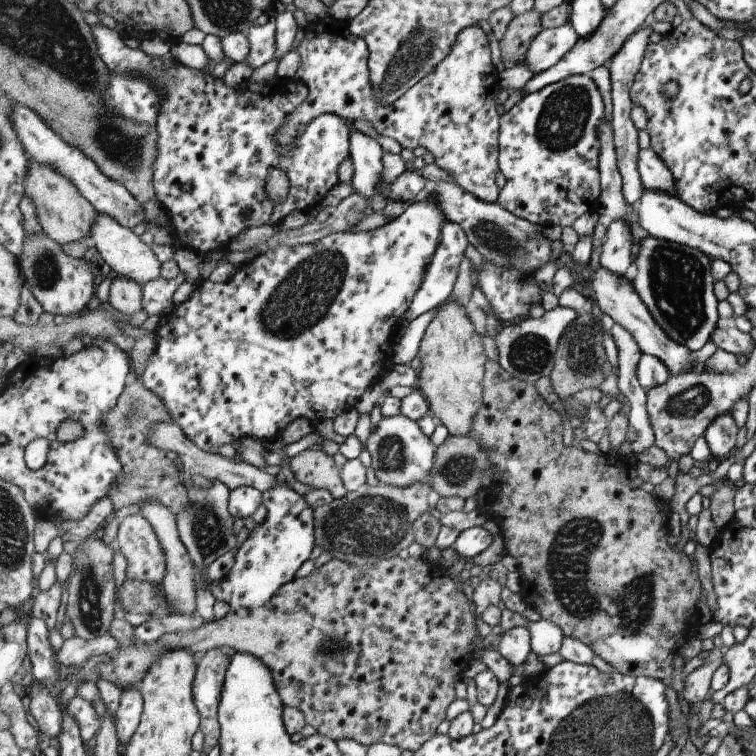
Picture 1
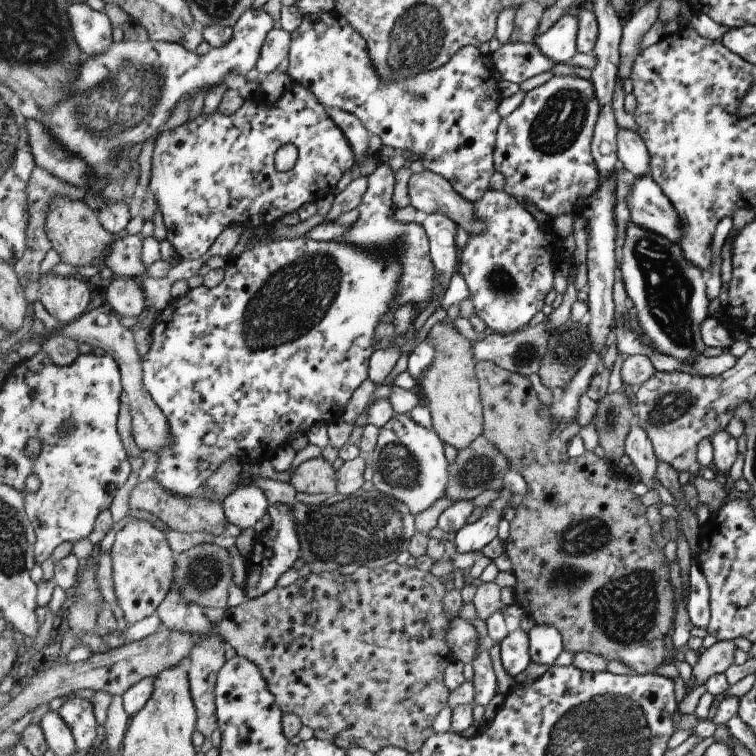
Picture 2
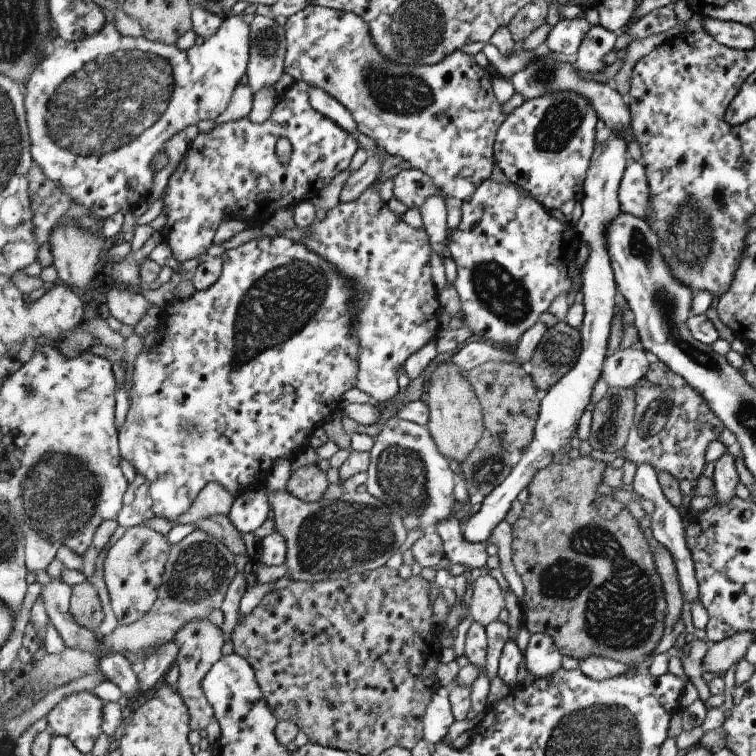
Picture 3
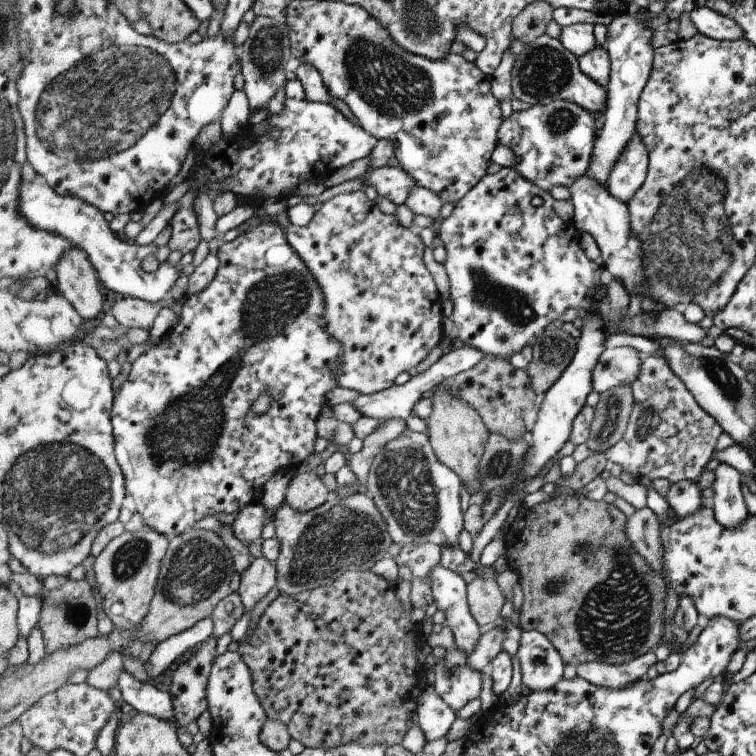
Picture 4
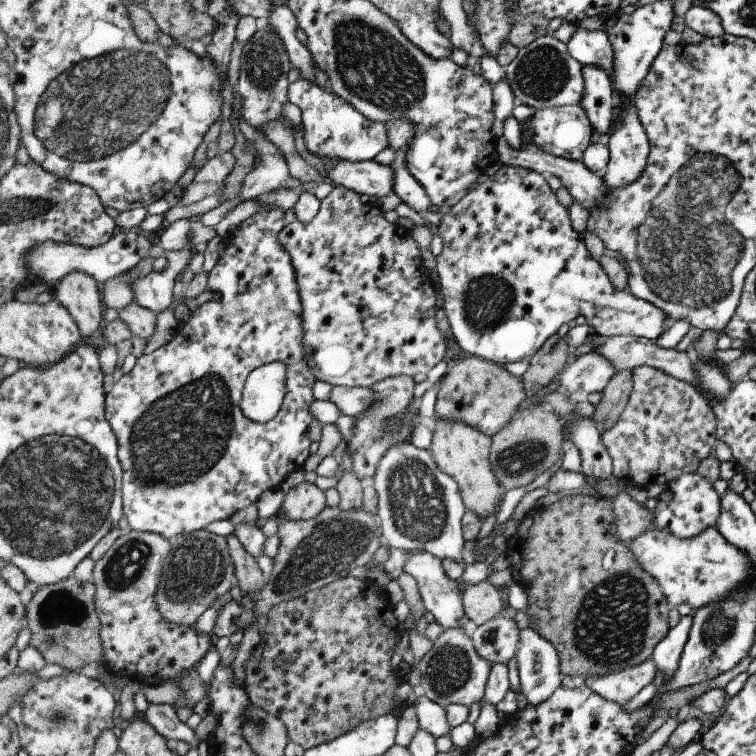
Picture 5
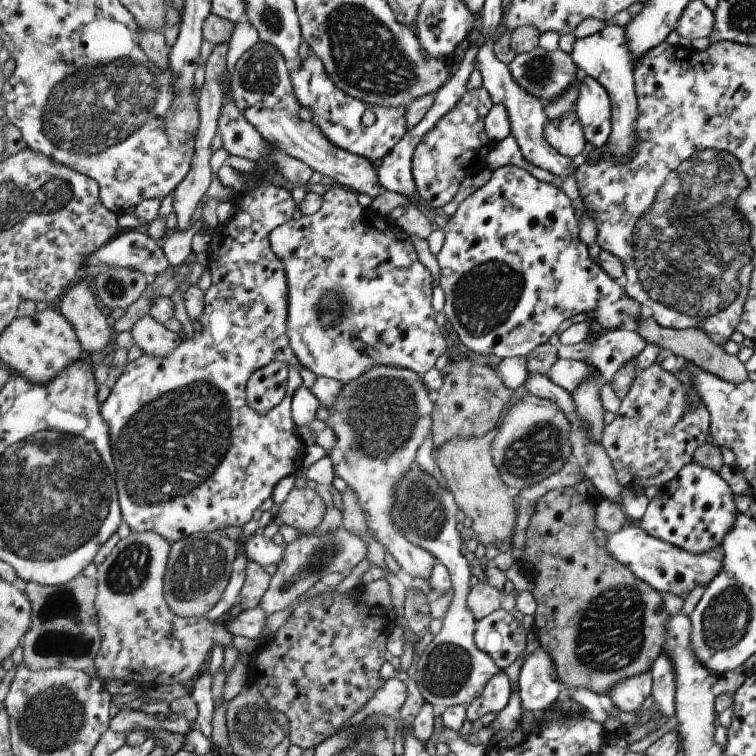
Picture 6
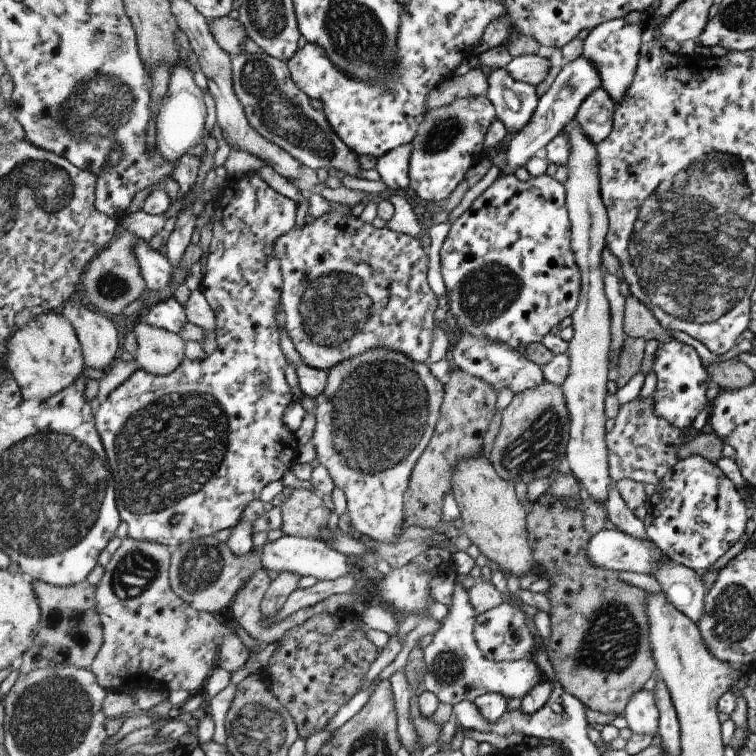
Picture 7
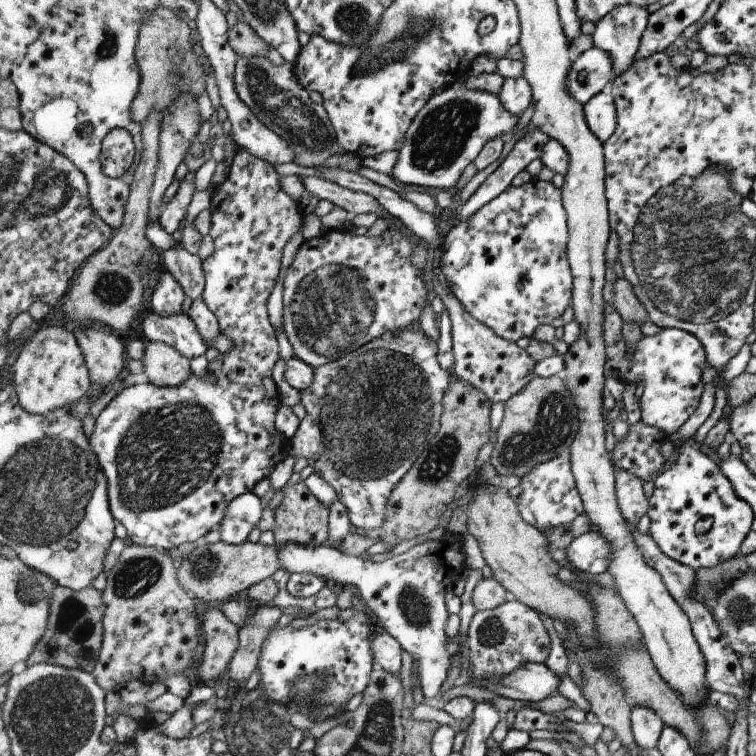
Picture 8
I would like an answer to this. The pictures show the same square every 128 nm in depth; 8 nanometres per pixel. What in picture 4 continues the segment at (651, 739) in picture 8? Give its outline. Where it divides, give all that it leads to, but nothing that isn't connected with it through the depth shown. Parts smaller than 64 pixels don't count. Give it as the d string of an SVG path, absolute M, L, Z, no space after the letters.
M651 650L625 664L607 664L603 662L589 662L577 668L577 675L591 681L591 684L605 686L605 688L625 688L635 684L643 678L647 679L653 664L657 664L655 650Z

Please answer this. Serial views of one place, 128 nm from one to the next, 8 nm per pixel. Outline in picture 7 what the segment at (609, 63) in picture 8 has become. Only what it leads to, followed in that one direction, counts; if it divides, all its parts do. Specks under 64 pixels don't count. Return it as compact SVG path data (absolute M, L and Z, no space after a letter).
M580 56L567 63L556 76L549 90L540 98L537 111L530 122L513 136L505 152L507 172L500 172L500 174L515 175L519 168L525 167L536 155L544 154L546 147L575 120L583 102L586 102L595 90L602 87L602 75L592 60Z

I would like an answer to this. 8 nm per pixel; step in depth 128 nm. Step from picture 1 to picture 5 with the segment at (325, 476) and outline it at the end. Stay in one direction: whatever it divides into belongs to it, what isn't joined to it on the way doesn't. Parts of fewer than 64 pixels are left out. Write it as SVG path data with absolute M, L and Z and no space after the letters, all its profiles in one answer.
M307 481L291 488L286 494L281 515L289 520L311 520L327 507L325 492Z

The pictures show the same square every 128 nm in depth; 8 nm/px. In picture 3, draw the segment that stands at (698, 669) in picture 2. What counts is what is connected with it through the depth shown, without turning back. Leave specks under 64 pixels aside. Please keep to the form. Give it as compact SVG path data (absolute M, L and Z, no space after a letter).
M740 631L713 645L704 659L703 669L710 672L726 672L732 665L744 659L747 648L754 643L751 631Z

